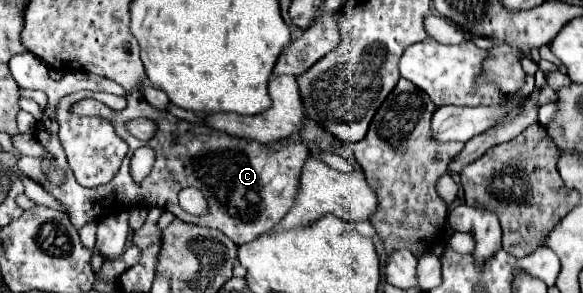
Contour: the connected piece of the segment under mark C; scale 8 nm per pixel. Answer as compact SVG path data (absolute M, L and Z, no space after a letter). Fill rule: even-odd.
M79 72L79 74L81 74L81 76L79 76L79 82L89 82L89 84L83 86L83 88L93 88L93 90L97 90L97 92L111 92L111 94L119 94L119 96L129 96L129 98L127 98L127 108L125 108L125 110L117 110L117 112L113 112L113 110L107 108L103 102L97 102L97 100L92 98L81 100L71 107L73 114L101 116L101 118L113 120L113 124L117 126L117 134L129 144L129 152L127 152L127 156L123 158L123 166L119 168L119 174L117 174L109 184L105 184L105 186L97 186L97 188L79 186L79 182L75 180L75 176L71 174L67 158L65 158L65 150L63 150L63 146L61 146L61 142L59 142L57 136L49 136L49 138L41 144L41 146L45 148L45 152L51 154L51 158L21 156L19 162L17 162L19 170L21 170L25 176L29 176L31 180L39 182L57 202L61 202L61 204L67 208L67 214L69 214L69 218L71 218L71 224L73 224L77 230L81 230L81 228L83 228L85 224L89 224L89 222L99 220L99 216L111 214L113 208L119 206L119 204L115 202L115 198L140 198L138 205L147 204L143 206L147 208L149 208L148 198L155 198L155 206L157 206L157 208L169 210L169 212L175 214L179 220L193 222L193 224L199 224L199 226L219 228L219 230L221 230L223 234L227 234L233 242L243 244L243 242L249 242L251 238L257 238L259 234L271 230L271 228L287 214L287 210L291 208L291 202L293 202L295 190L297 190L299 170L301 170L305 158L309 156L309 150L307 150L307 146L305 146L303 142L299 142L299 144L289 142L289 144L285 144L281 150L275 150L275 148L273 148L275 142L271 142L271 144L259 144L259 142L253 142L253 140L247 140L247 138L235 138L235 136L231 136L231 134L227 134L227 132L213 130L213 128L209 130L209 128L205 128L205 126L201 126L201 124L191 124L191 122L179 120L179 118L175 118L175 116L169 114L169 112L165 114L165 112L161 112L161 110L155 110L151 104L147 104L147 102L141 98L139 92L135 92L135 94L125 94L125 90L123 90L117 82L113 82L113 80L107 80L107 78L103 78L103 76L95 76L95 74L89 74L89 72ZM131 116L133 116L133 118L143 116L143 118L157 120L157 144L141 142L141 140L135 140L135 138L129 138L129 136L127 136L127 132L125 132L125 128L123 128L123 122L125 122L127 118L131 118ZM139 146L151 146L151 148L155 150L155 154L157 154L157 162L155 162L151 174L149 174L141 184L135 184L135 182L131 180L131 176L129 176L129 160L131 160L133 152L135 152ZM51 166L61 168L61 170L65 172L65 182L63 182L63 184L57 186L57 184L53 184L53 182L47 178L47 170L49 170ZM187 186L199 188L199 190L203 192L203 196L205 196L205 200L209 202L209 208L207 208L207 212L205 212L203 216L187 214L187 212L179 206L177 194L179 194L181 188L187 188Z

